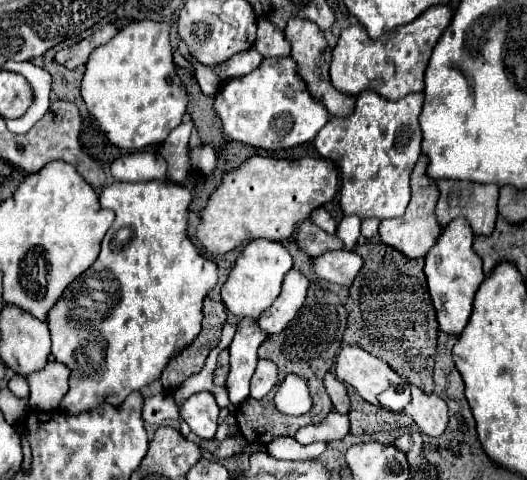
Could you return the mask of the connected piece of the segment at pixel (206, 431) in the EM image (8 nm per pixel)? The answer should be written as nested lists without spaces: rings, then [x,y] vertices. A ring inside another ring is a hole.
[[[197,392],[189,396],[179,406],[179,414],[197,436],[207,438],[207,440],[215,436],[217,420],[219,420],[219,406],[211,392]]]

